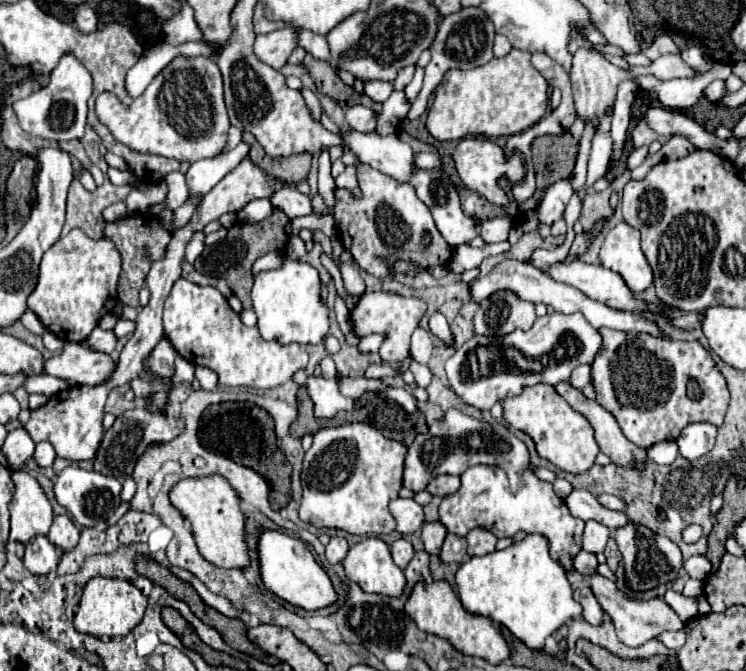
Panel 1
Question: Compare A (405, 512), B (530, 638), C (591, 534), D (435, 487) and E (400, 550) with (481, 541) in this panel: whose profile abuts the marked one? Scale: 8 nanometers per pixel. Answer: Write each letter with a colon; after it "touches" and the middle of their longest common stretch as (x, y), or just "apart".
A: apart
B: touches (482, 554)
C: apart
D: apart
E: apart

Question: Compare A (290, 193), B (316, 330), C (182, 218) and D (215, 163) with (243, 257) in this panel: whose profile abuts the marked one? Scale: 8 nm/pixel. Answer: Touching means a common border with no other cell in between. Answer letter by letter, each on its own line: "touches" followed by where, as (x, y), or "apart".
A: touches (283, 212)
B: touches (250, 294)
C: apart
D: apart

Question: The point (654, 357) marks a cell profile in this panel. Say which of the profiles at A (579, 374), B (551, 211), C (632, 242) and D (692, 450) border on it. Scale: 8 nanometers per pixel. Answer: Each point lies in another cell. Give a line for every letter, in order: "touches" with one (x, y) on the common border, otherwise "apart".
A: touches (590, 375)
B: apart
C: apart
D: touches (697, 422)

